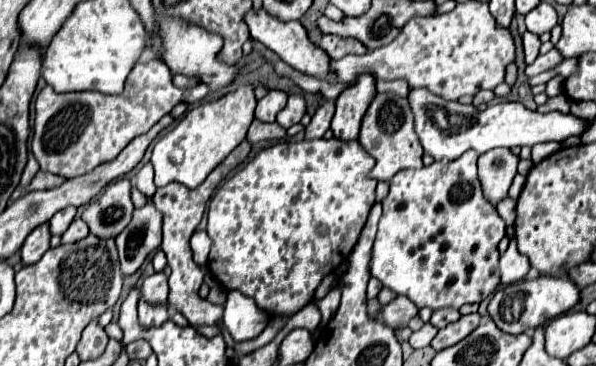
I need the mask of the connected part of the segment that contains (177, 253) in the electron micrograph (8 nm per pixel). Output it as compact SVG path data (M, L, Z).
M248 140L240 142L228 156L226 160L222 160L210 174L208 178L196 188L196 190L190 190L186 186L182 186L180 182L170 182L168 186L162 186L156 190L152 202L156 206L158 212L162 212L164 216L164 226L162 226L162 250L166 252L166 258L168 258L168 266L172 268L172 274L170 274L170 296L168 296L168 304L172 308L176 308L180 314L184 314L188 318L188 322L192 326L218 326L218 322L222 320L222 314L224 314L224 308L220 306L214 306L210 304L208 300L202 300L198 296L198 288L204 280L204 272L202 268L194 262L192 258L192 248L190 248L190 236L194 234L196 226L200 224L202 220L202 214L204 214L204 208L206 208L206 202L210 200L210 196L214 194L214 190L224 182L224 178L234 170L238 168L250 154L252 150L252 144Z

